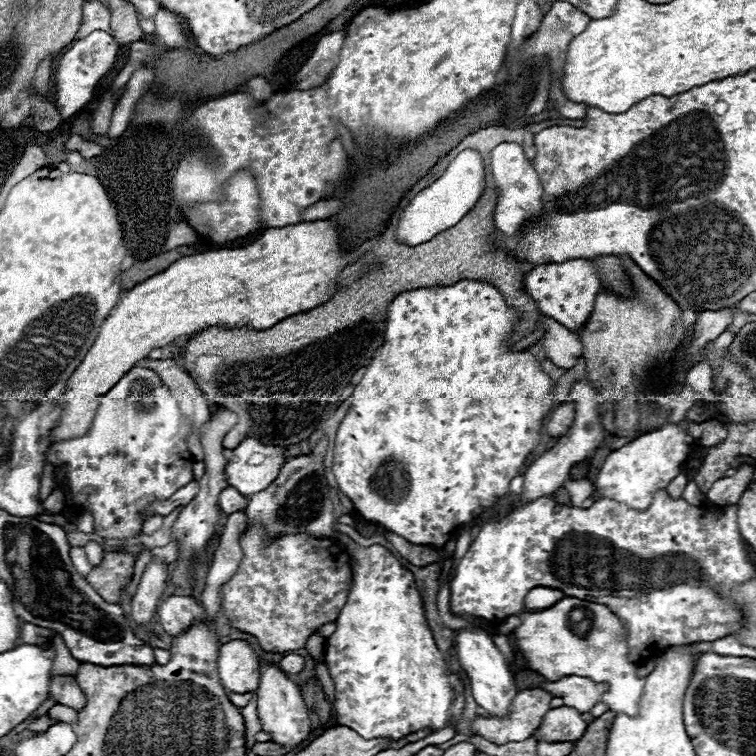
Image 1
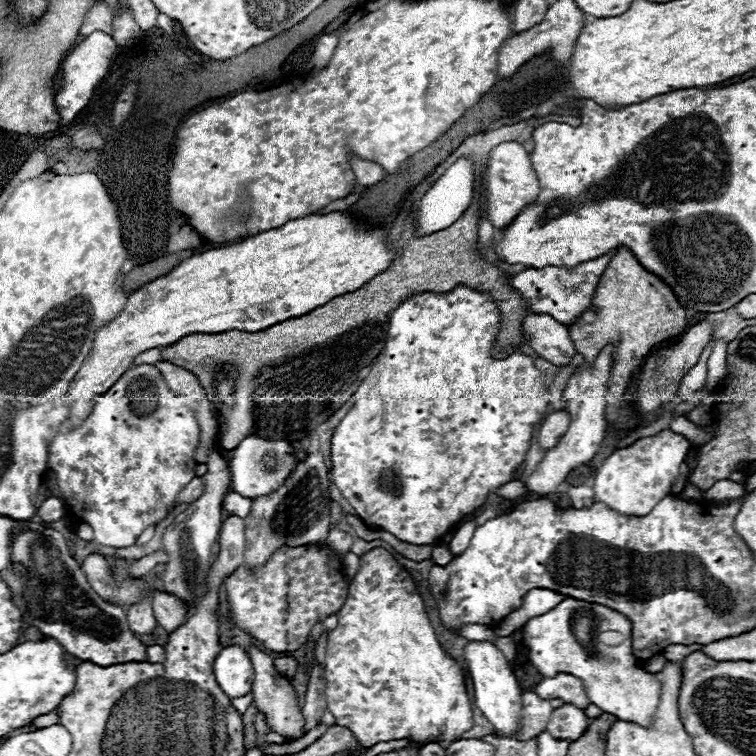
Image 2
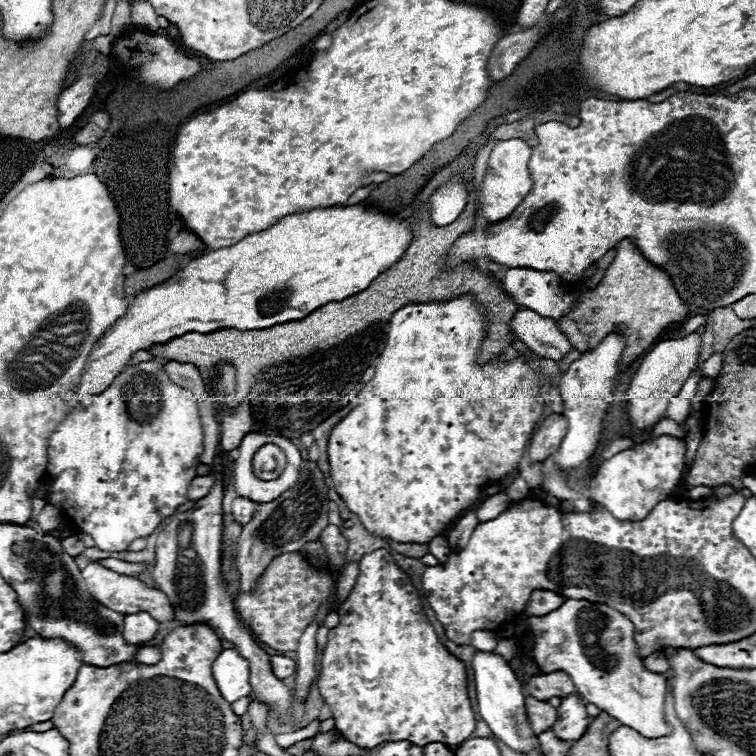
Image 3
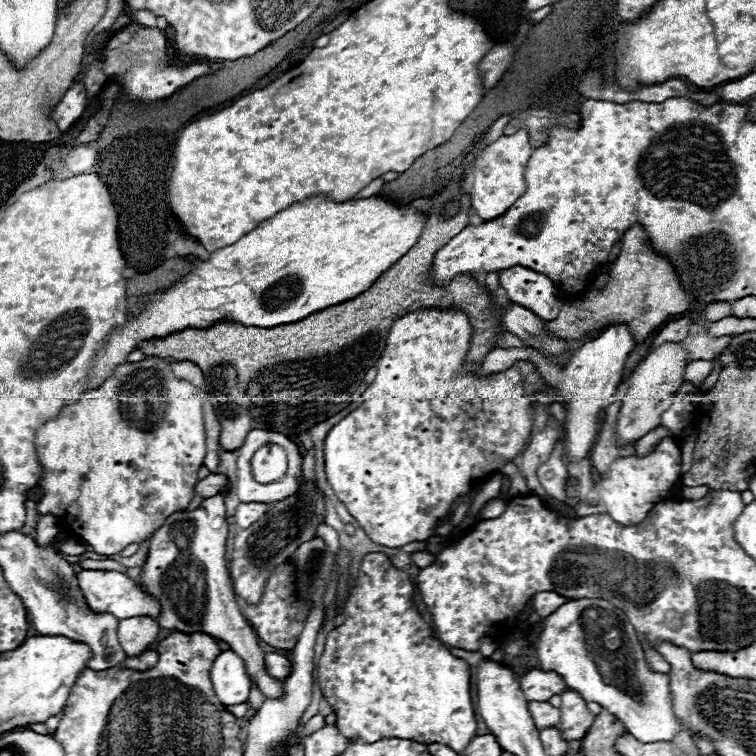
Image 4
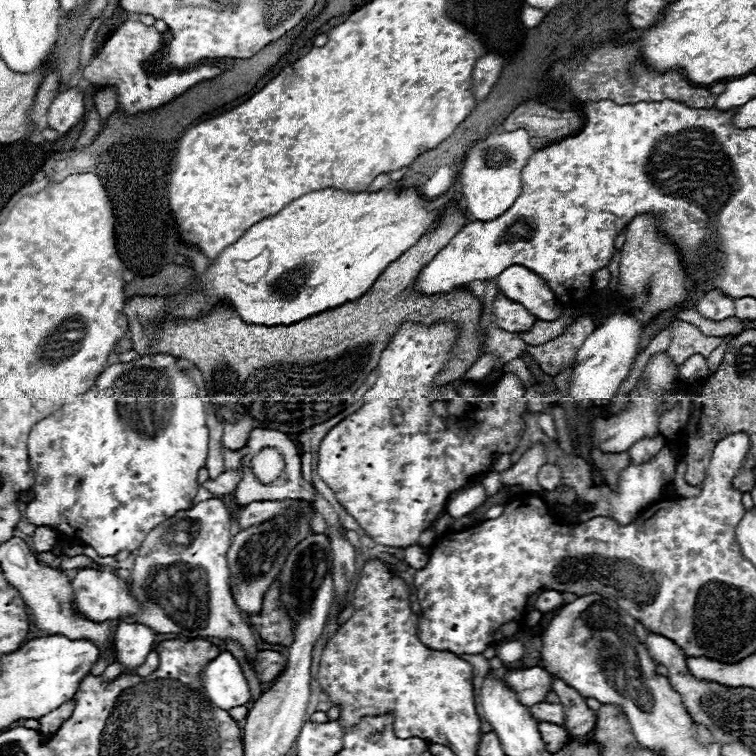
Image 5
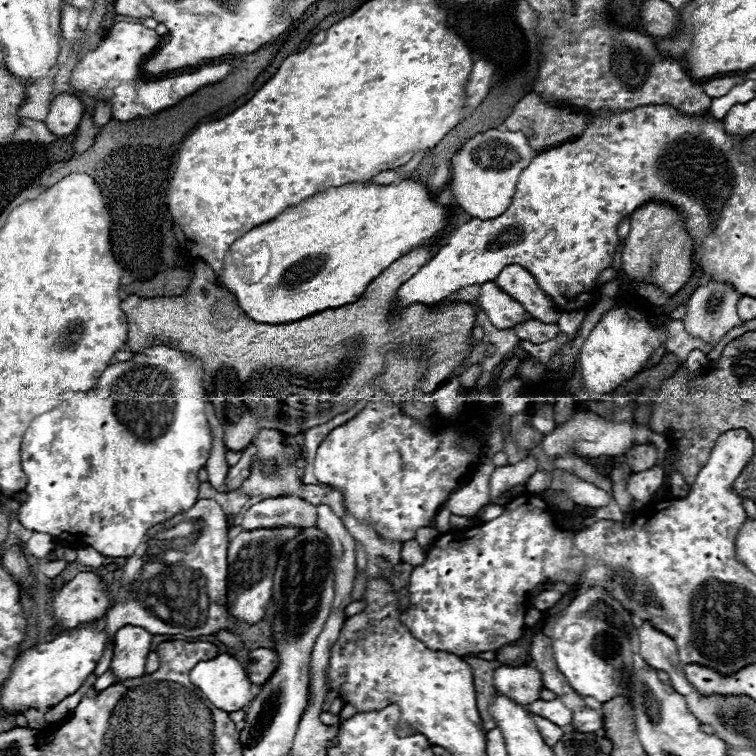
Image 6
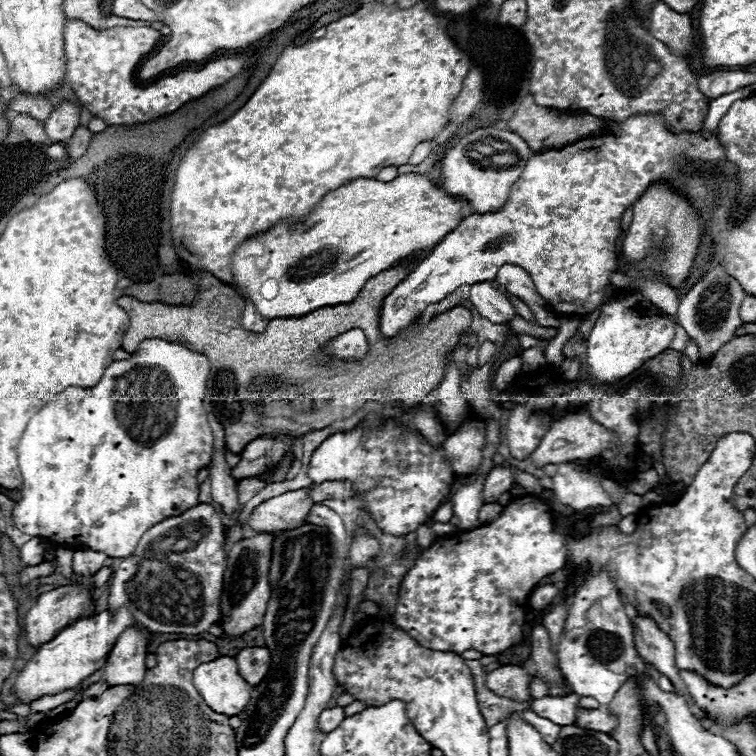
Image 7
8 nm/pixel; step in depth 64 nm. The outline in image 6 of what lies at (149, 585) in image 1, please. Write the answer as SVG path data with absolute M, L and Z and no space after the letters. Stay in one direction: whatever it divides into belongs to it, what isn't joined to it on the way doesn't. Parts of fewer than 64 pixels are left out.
M126 624L116 632L114 656L110 664L110 672L114 674L116 682L144 676L144 664L150 652L150 642L152 634L140 626Z

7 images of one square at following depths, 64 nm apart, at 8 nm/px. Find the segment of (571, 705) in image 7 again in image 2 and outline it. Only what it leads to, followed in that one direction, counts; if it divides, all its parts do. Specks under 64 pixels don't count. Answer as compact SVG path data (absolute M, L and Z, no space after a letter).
M534 692L522 694L522 740L536 738L546 730L546 722L550 720L552 706L548 700L538 698Z

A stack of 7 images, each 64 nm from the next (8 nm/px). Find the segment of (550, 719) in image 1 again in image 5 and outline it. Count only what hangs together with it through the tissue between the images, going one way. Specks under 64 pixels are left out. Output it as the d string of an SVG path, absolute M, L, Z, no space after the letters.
M552 676L552 690L558 694L558 698L564 706L566 732L570 736L590 734L596 726L596 712L586 706L586 700L574 688L566 686L566 682L562 682L562 678L558 678L558 676Z

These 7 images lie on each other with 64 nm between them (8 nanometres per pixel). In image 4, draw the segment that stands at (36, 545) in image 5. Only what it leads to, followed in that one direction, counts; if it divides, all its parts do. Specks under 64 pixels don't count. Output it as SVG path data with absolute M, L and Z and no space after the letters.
M44 516L38 520L38 526L36 526L36 534L34 534L34 540L38 542L38 546L46 546L46 544L52 544L58 536L58 524L56 524L56 518L54 516Z

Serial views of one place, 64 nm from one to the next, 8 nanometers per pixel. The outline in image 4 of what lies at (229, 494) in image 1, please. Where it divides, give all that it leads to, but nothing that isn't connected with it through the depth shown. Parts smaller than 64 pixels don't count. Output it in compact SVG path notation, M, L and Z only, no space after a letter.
M242 502L242 504L236 508L234 520L236 520L236 524L238 524L240 528L246 528L246 526L254 524L258 518L262 518L262 514L266 514L266 510L270 510L270 506L272 506L272 504L264 504L264 502L248 502L248 504Z

